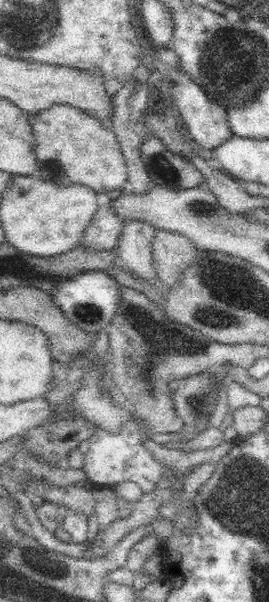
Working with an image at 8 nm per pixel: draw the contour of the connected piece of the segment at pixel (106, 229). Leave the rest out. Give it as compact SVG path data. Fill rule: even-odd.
M100 205L92 217L92 223L86 227L86 237L80 247L90 251L110 251L116 249L122 237L124 217L116 215L110 205Z

